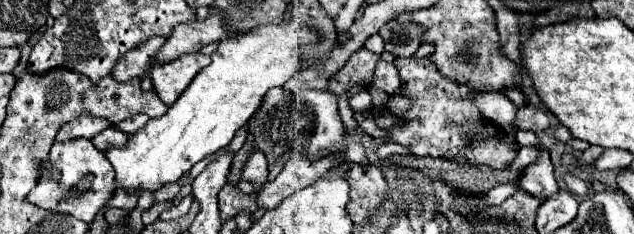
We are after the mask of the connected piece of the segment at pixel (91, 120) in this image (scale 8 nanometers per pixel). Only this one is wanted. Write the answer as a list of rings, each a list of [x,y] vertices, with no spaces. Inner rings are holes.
[[[80,116],[78,120],[64,124],[56,136],[56,142],[66,142],[72,138],[94,138],[98,132],[108,128],[110,122],[96,116]]]

